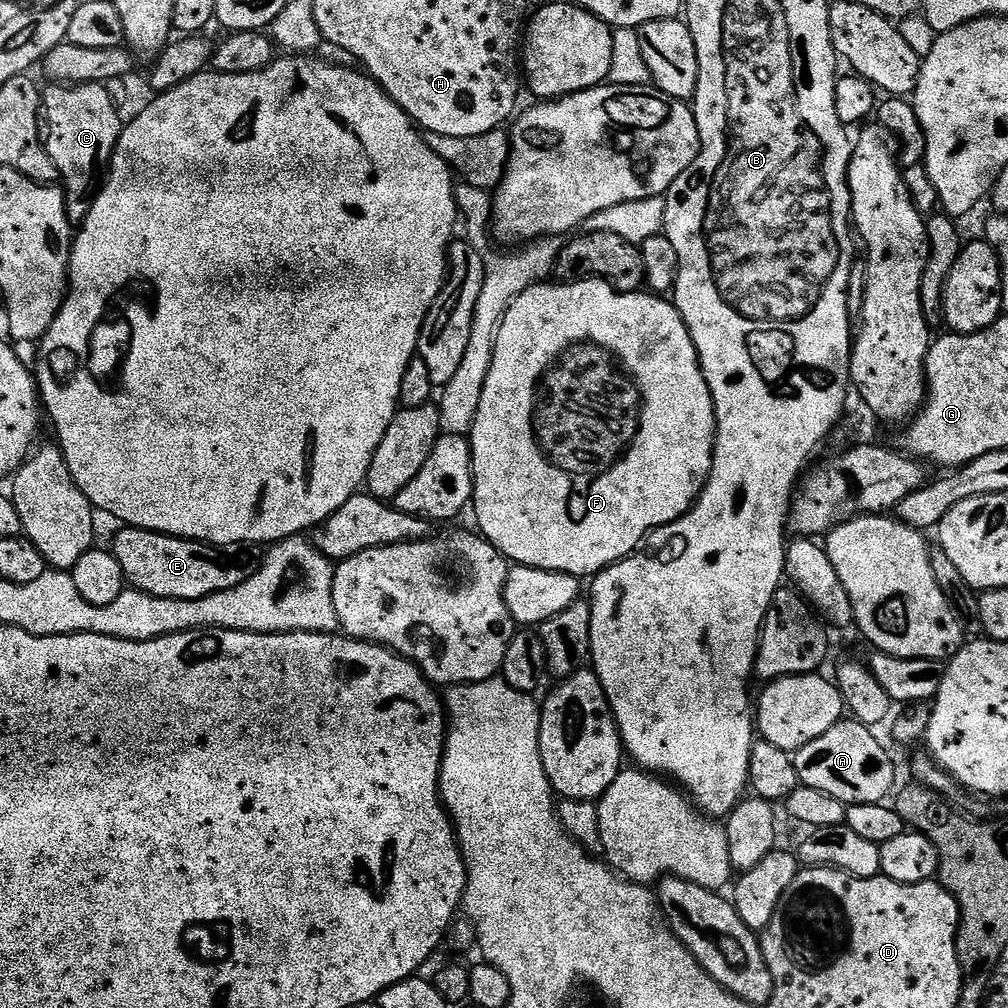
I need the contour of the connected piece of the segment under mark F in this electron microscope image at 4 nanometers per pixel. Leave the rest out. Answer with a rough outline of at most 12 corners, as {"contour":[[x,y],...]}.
{"contour":[[514,298],[479,535],[591,578],[686,515],[716,411],[675,303]]}

